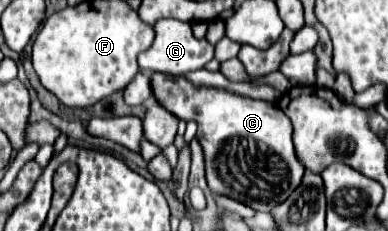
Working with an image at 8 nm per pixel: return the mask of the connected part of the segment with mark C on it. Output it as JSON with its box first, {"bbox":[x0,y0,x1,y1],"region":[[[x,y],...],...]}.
{"bbox":[151,73,305,211],"region":[[[161,73],[151,75],[151,91],[157,103],[163,105],[169,113],[173,113],[183,121],[197,123],[197,139],[203,147],[205,177],[211,193],[227,195],[231,199],[249,205],[255,211],[261,211],[265,207],[283,203],[293,193],[293,189],[301,183],[305,169],[303,165],[299,165],[299,159],[295,157],[295,149],[291,141],[291,121],[275,103],[251,99],[221,87],[193,85],[187,77],[167,77]]]}

